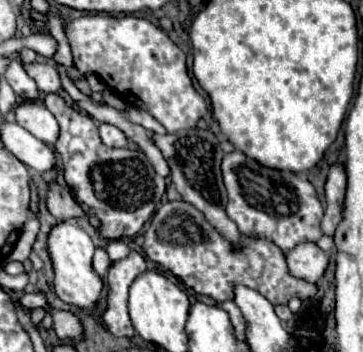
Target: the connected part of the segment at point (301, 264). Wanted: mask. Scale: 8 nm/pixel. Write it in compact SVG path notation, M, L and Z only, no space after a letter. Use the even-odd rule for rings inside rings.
M302 243L286 255L286 263L292 277L304 279L306 283L316 283L328 267L328 255L322 253L316 243Z

